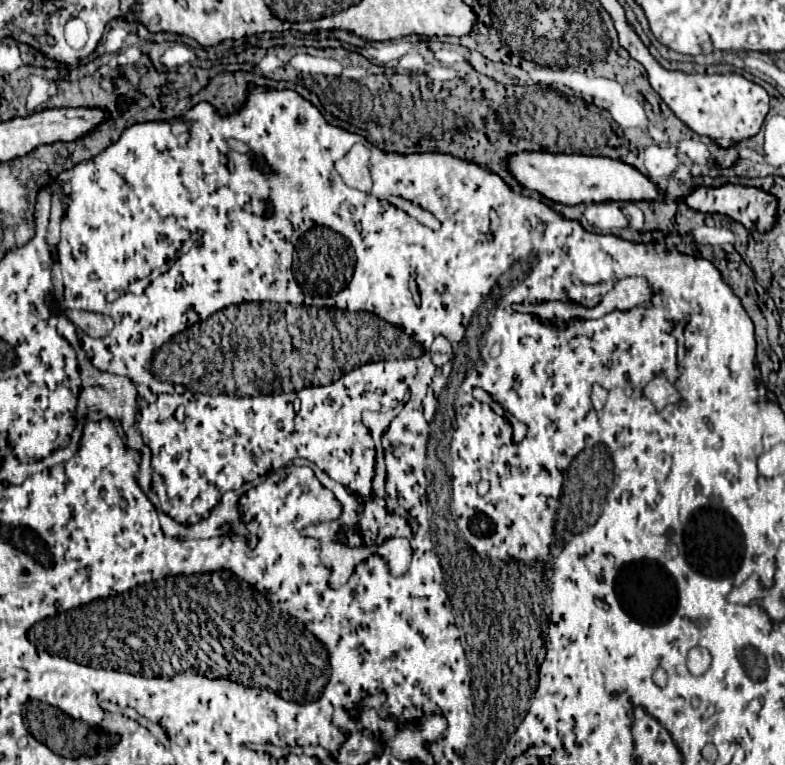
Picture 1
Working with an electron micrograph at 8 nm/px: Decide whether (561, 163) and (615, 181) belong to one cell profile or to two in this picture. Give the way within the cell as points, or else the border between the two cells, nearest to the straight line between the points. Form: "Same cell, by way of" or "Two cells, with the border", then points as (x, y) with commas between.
Same cell, by way of (588, 167)

